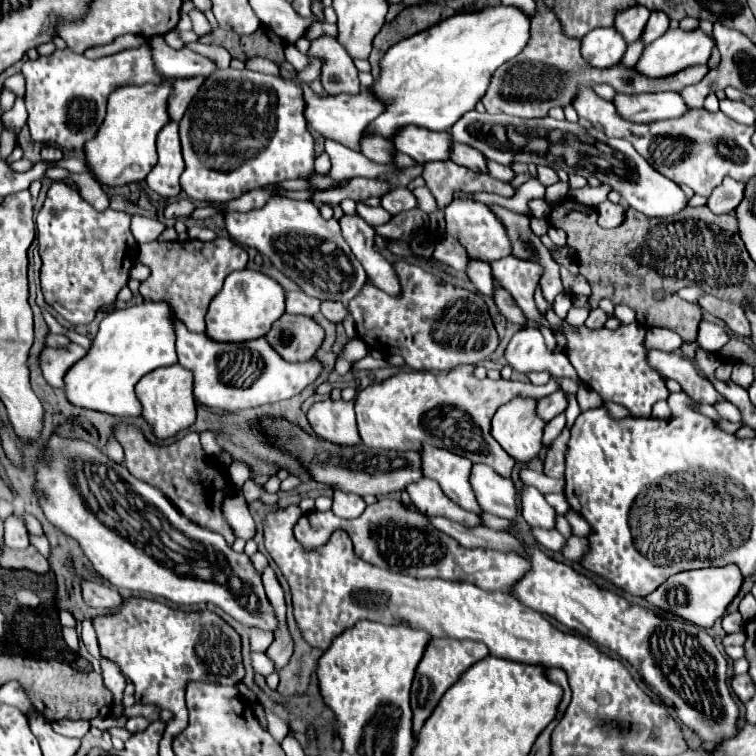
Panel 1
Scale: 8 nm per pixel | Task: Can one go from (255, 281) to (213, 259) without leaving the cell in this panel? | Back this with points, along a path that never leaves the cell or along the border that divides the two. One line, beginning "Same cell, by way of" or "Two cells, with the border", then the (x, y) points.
Two cells, with the border (204, 333), (206, 326), (205, 316), (210, 301), (221, 291), (225, 278), (231, 272), (245, 270), (245, 268), (250, 267)

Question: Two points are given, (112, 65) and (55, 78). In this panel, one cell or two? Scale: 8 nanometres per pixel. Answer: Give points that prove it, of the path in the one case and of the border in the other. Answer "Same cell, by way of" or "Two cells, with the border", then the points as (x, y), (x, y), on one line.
Same cell, by way of (55, 88)

